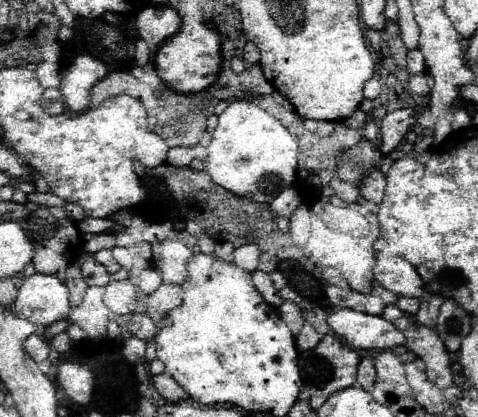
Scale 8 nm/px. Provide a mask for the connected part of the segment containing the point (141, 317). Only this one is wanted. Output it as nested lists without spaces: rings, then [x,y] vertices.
[[[134,314],[128,320],[128,332],[138,336],[144,342],[150,342],[156,336],[156,324],[150,320],[148,314]]]

